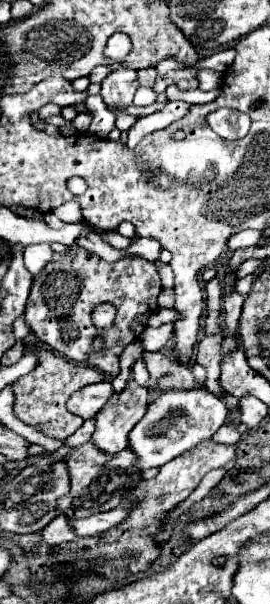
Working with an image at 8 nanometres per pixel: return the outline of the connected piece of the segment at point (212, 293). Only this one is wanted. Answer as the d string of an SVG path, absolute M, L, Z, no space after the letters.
M210 279L206 283L206 305L208 305L208 315L212 319L220 315L220 297L222 297L222 287L218 279Z

